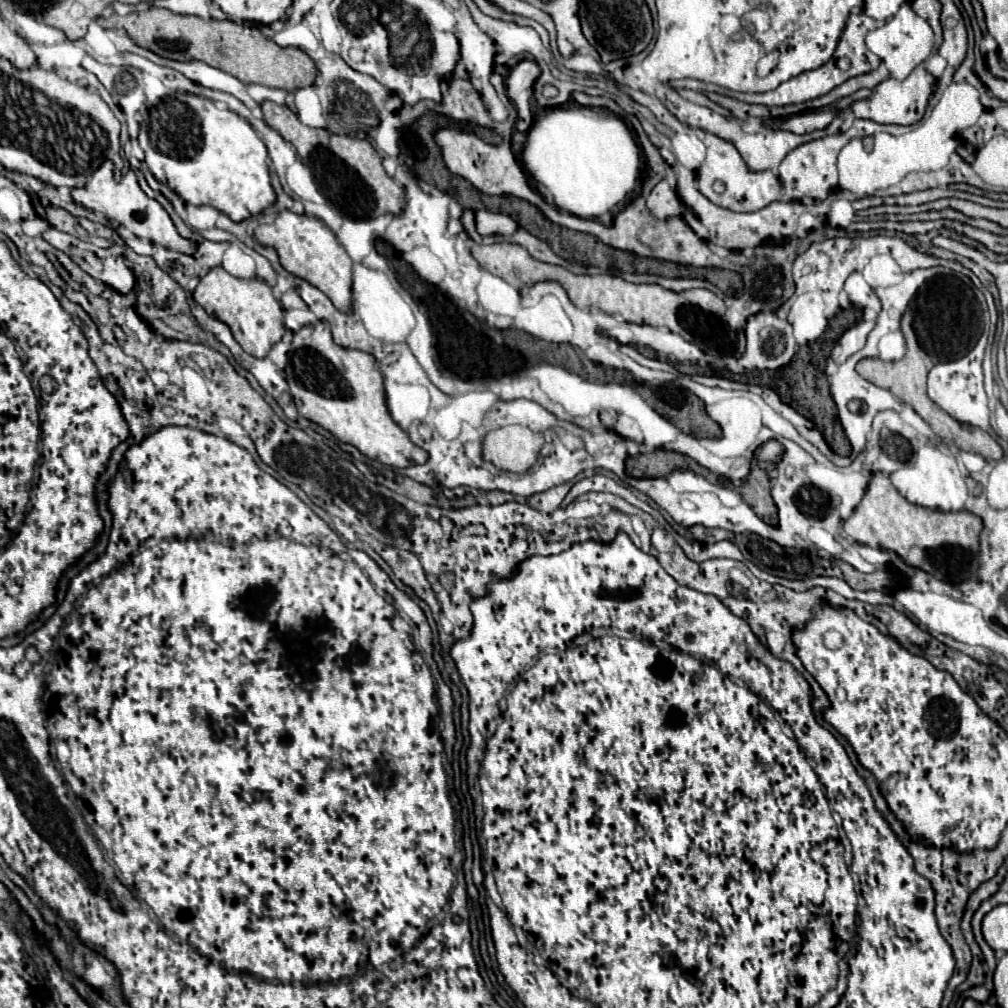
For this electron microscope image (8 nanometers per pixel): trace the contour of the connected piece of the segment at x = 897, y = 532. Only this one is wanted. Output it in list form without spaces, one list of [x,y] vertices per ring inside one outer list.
[[[880,472],[872,476],[864,498],[856,506],[854,514],[844,522],[844,532],[858,544],[864,544],[870,548],[894,550],[904,560],[908,558],[912,548],[918,548],[922,552],[922,560],[918,566],[934,574],[938,580],[944,580],[950,584],[958,584],[976,574],[978,570],[976,542],[978,542],[980,530],[982,530],[982,520],[974,516],[972,512],[966,512],[966,510],[960,510],[960,512],[934,510],[932,512],[930,508],[910,504],[892,486],[890,478]]]

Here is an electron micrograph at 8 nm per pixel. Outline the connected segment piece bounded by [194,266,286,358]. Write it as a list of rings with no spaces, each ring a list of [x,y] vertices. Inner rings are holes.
[[[216,266],[212,268],[196,286],[194,300],[214,318],[222,320],[230,326],[234,340],[242,346],[246,354],[252,354],[256,358],[268,356],[270,348],[284,336],[286,328],[282,322],[282,306],[272,296],[272,288],[258,278],[242,280],[232,274],[228,274],[224,268]]]

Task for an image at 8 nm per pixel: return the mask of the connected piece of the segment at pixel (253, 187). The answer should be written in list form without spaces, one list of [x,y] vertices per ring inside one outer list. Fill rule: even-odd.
[[[174,92],[148,108],[148,122],[142,122],[138,142],[146,154],[146,164],[158,182],[166,182],[184,202],[190,204],[208,204],[230,216],[234,222],[240,222],[248,216],[260,214],[264,208],[274,204],[276,194],[270,184],[270,174],[266,166],[266,146],[252,130],[248,120],[242,116],[220,110],[212,100],[188,94]]]

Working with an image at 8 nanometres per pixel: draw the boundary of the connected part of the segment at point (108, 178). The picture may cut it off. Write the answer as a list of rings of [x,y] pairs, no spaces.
[[[104,160],[104,164],[90,176],[90,180],[86,182],[84,188],[74,188],[72,190],[72,198],[76,204],[82,204],[88,210],[100,212],[104,214],[108,220],[114,220],[122,226],[126,226],[128,230],[132,230],[138,238],[148,238],[154,244],[178,250],[182,254],[194,254],[196,252],[196,242],[194,240],[186,240],[176,232],[176,226],[170,218],[170,214],[162,208],[162,204],[158,204],[154,198],[148,198],[142,188],[138,186],[136,174],[132,170],[128,170],[124,174],[124,178],[120,182],[114,180],[114,164],[110,160]]]

